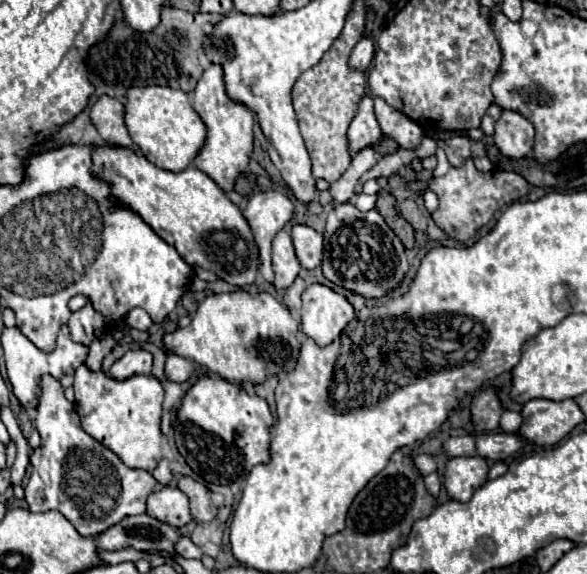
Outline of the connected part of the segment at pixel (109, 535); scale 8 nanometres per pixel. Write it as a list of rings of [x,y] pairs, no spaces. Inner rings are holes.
[[[145,513],[125,517],[121,523],[101,533],[97,541],[103,549],[111,551],[135,547],[141,551],[167,551],[177,555],[175,545],[181,537],[183,535],[179,529],[173,529],[173,525],[165,525],[163,521],[157,521]]]

